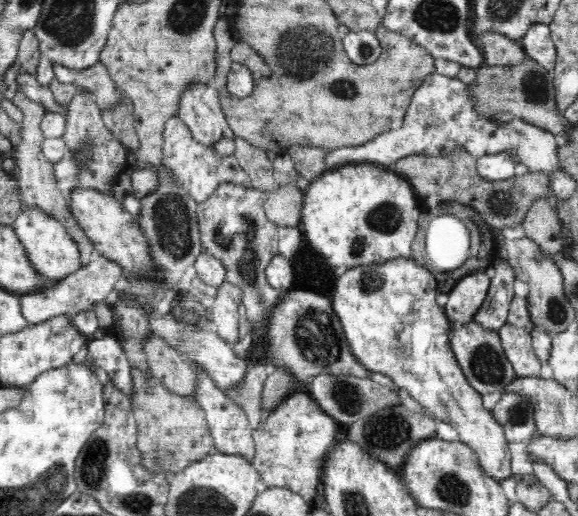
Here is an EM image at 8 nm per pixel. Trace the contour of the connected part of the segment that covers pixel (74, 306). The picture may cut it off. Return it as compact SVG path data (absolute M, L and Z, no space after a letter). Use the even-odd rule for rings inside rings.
M95 253L90 258L90 264L81 266L74 274L54 284L53 288L42 293L20 294L22 315L28 319L28 324L38 324L56 316L75 315L82 310L90 310L92 304L111 299L116 286L121 284L123 274L120 265Z

